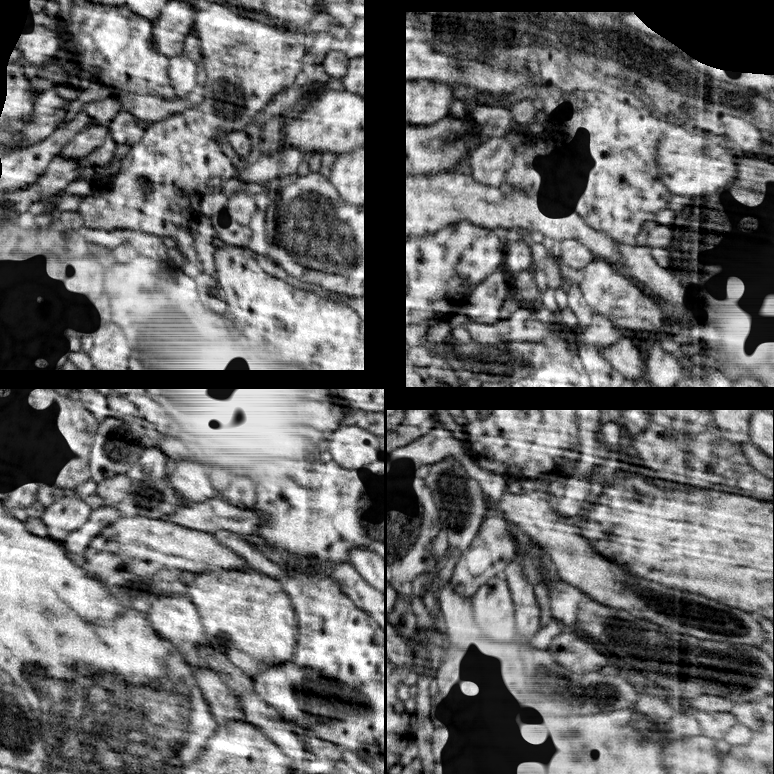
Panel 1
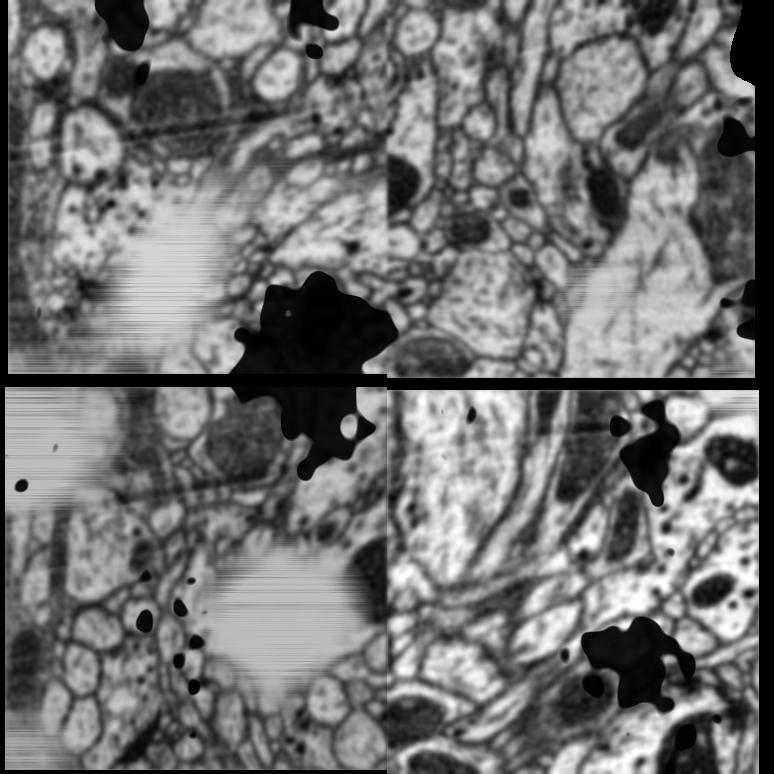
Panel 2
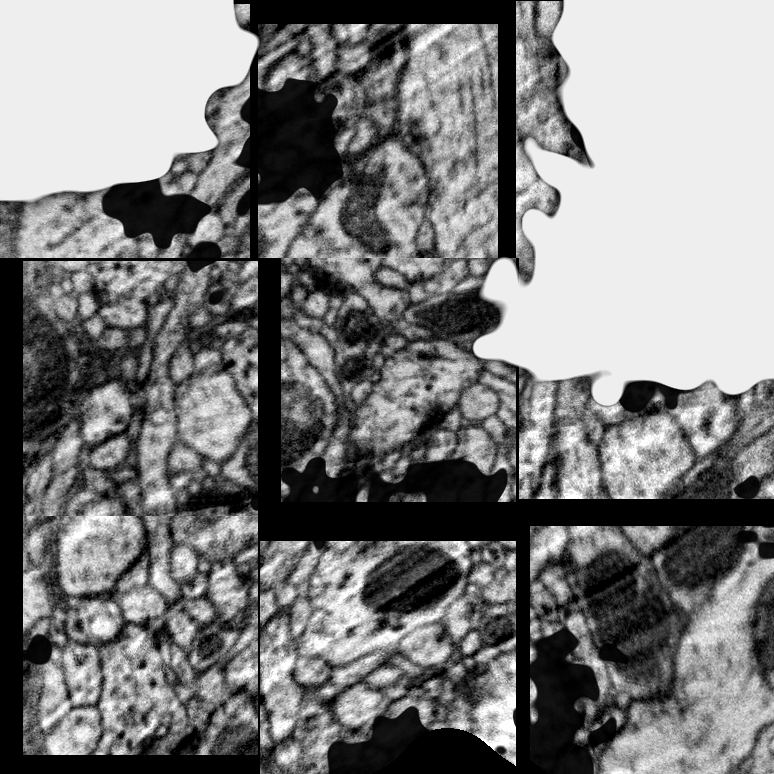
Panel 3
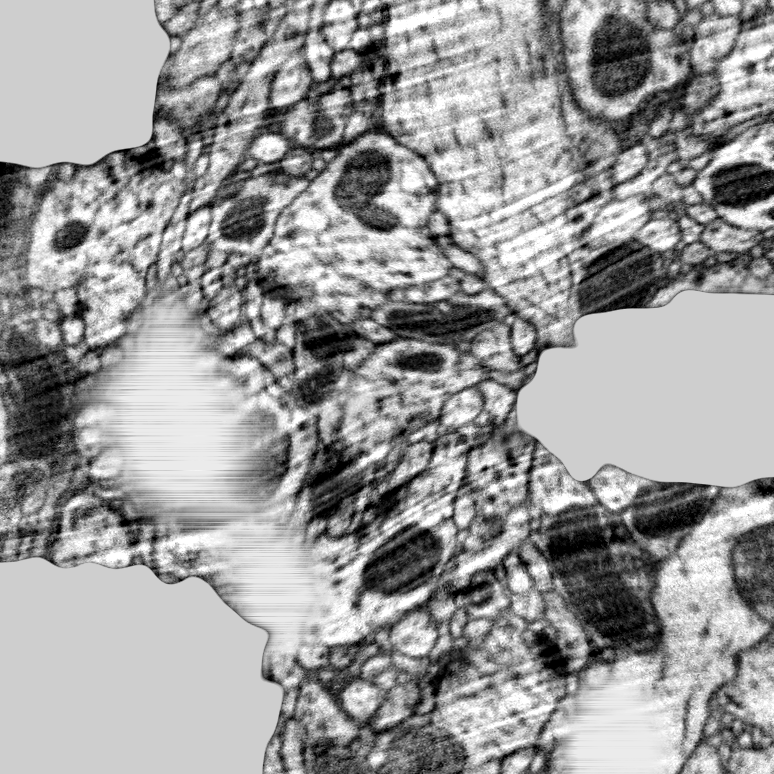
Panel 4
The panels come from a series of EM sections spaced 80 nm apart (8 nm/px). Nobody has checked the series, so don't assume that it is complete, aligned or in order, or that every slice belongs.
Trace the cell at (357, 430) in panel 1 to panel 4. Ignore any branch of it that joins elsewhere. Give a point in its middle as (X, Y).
(468, 405)

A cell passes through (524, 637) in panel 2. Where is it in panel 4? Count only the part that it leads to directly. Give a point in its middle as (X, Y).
(620, 221)

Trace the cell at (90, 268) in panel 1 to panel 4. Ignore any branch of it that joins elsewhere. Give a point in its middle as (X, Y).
(363, 699)

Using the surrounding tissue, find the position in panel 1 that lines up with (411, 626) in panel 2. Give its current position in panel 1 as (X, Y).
(537, 501)

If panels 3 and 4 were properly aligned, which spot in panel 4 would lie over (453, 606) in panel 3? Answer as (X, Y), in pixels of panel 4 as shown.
(440, 587)

